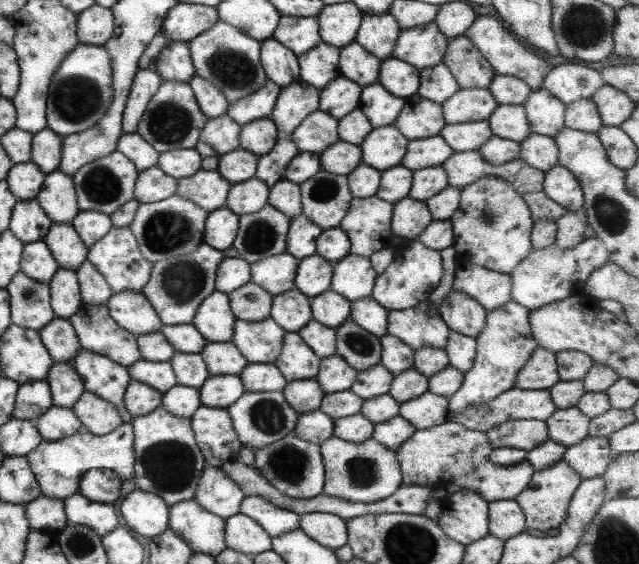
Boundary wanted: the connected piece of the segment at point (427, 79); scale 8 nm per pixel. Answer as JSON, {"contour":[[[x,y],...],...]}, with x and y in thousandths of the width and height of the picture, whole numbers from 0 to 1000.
{"contour":[[[682,112],[676,119],[656,124],[654,167],[667,177],[690,186],[718,158],[707,129],[698,115]]]}

